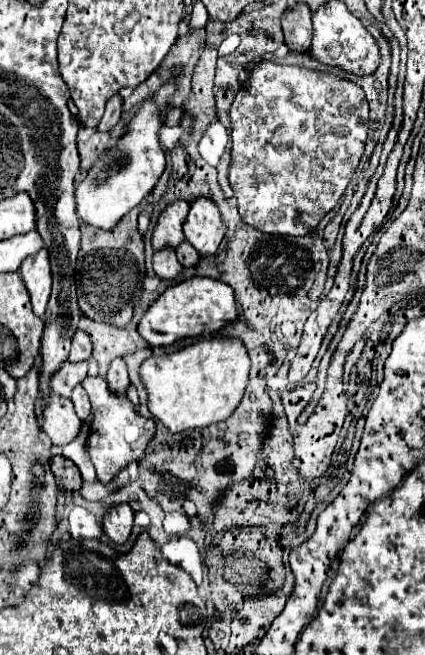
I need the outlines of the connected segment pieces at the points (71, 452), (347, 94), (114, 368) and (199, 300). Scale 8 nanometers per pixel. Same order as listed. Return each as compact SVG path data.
M83 424L83 430L79 434L79 438L67 446L63 446L63 456L69 458L81 472L83 476L83 482L89 482L93 484L97 480L95 476L95 468L87 456L87 424Z
M259 62L253 70L251 70L251 78L241 86L241 90L235 96L235 102L229 110L231 114L231 168L229 168L229 182L231 188L235 192L235 200L239 206L239 214L241 218L253 226L255 230L267 232L267 234L281 234L281 236L303 236L309 234L311 230L317 228L317 224L321 222L321 218L325 214L329 214L335 204L339 202L339 198L343 196L347 184L351 182L359 160L363 156L363 148L367 142L367 130L369 130L369 106L365 100L363 90L345 80L339 78L335 74L321 74L315 70L305 70L305 68L297 68L297 66L281 66L281 64L273 64L273 62Z
M121 358L113 360L109 370L107 370L107 382L109 382L109 390L113 390L113 394L125 394L129 390L129 376L127 376L127 366Z
M191 278L165 290L149 306L137 330L151 346L169 346L183 338L201 336L203 332L219 332L227 324L237 322L237 318L239 310L231 286L225 286L213 278Z

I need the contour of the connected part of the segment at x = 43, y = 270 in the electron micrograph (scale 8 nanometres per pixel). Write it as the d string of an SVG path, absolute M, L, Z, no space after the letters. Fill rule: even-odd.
M43 248L41 252L37 252L35 256L27 258L21 268L19 274L27 286L27 292L31 296L31 304L33 304L33 312L35 316L43 316L47 302L49 302L49 294L51 294L51 268L49 268L49 254Z

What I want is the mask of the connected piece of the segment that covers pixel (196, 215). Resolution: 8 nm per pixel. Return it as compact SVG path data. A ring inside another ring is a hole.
M199 198L191 204L189 216L183 224L183 232L185 232L185 240L201 256L213 256L219 250L225 230L227 228L221 220L219 208L211 200Z

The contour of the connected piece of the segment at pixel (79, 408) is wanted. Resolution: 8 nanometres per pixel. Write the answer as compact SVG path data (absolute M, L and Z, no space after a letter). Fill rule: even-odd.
M77 386L77 388L73 390L71 402L73 402L73 406L75 406L77 416L79 416L81 420L87 420L87 416L91 414L91 404L89 404L89 398L87 398L87 394L85 394L85 390L83 390L81 386Z

